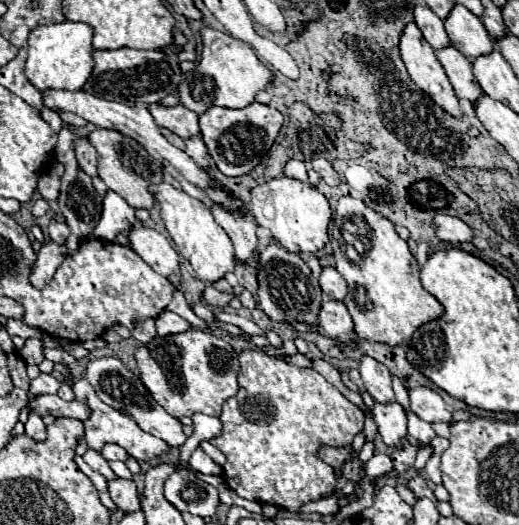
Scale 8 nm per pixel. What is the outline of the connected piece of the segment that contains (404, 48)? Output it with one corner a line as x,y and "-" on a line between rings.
411,22
401,36
401,58
407,66
407,72
411,80
447,114
461,118
463,112
459,108
459,98
455,96
455,90
441,66
441,62
435,56
435,50
429,46
429,42
423,38
421,30
415,22

